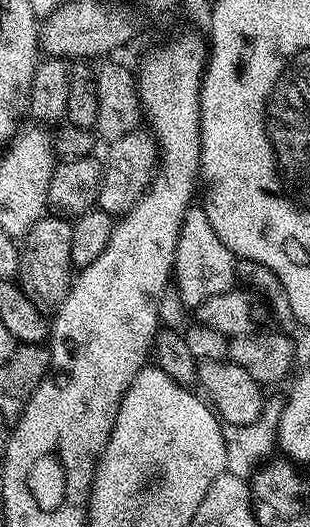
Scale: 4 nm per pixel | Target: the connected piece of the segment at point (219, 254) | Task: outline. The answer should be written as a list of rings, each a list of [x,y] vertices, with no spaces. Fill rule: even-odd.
[[[193,205],[185,213],[185,221],[181,227],[175,254],[173,270],[173,287],[183,298],[188,308],[194,309],[209,297],[217,297],[217,293],[232,290],[237,279],[237,260],[235,254],[213,233],[213,225],[209,225],[209,217],[202,206]]]

